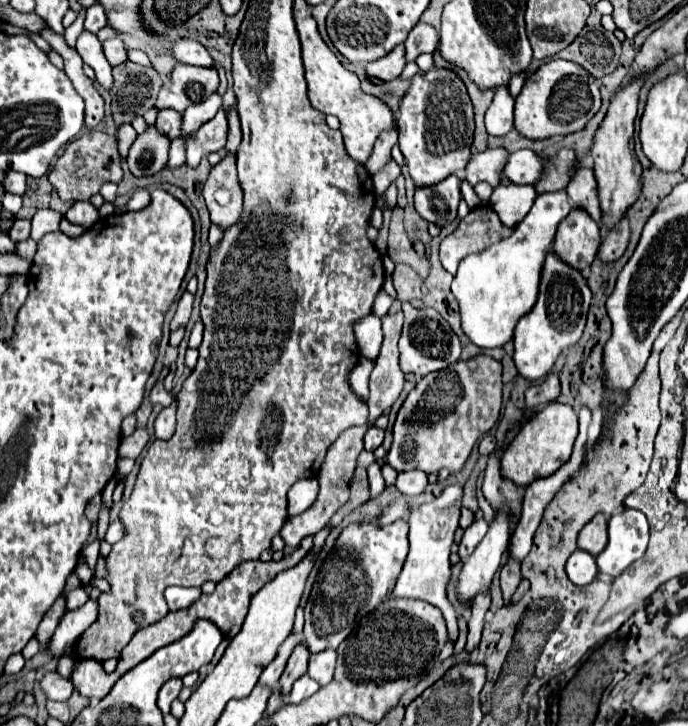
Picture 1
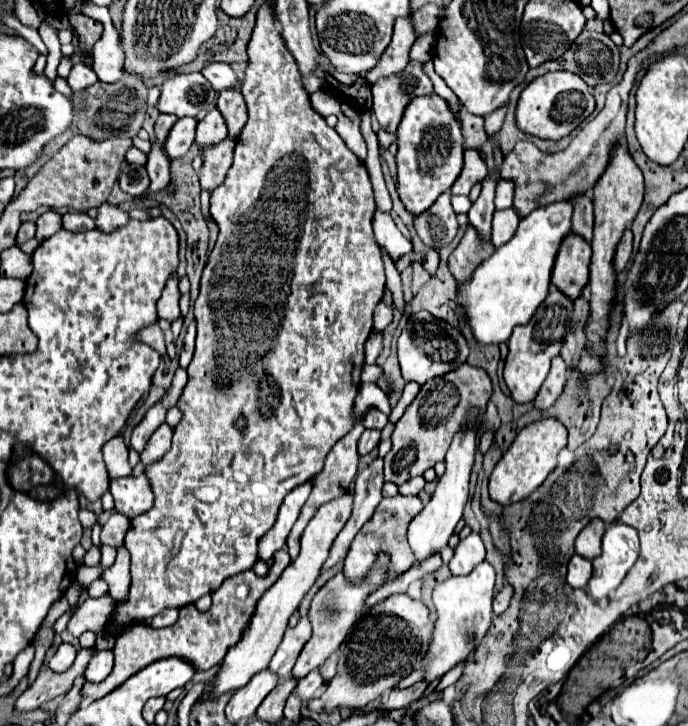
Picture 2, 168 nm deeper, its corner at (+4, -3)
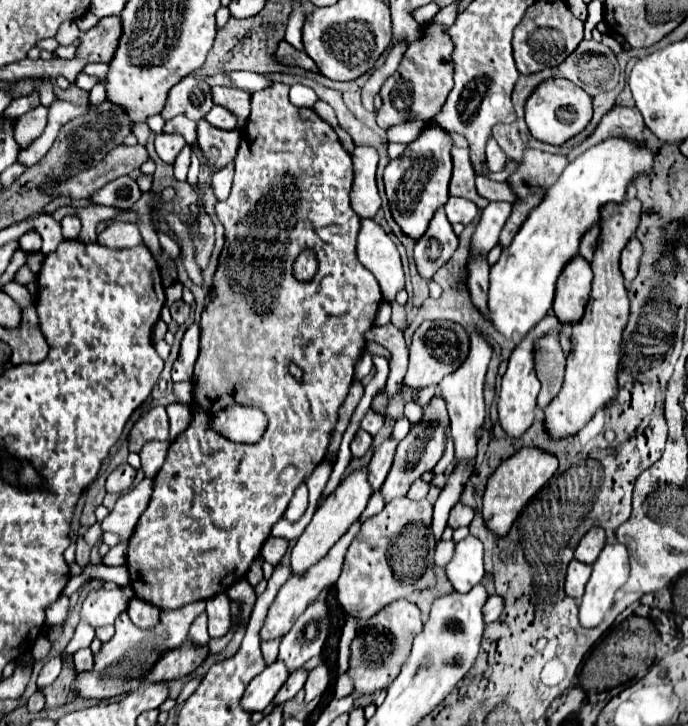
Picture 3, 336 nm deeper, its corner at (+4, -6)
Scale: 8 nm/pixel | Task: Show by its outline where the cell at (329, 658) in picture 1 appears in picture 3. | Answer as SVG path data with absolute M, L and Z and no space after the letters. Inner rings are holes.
M346 673L340 675L338 681L336 681L336 685L334 685L334 695L336 695L336 699L348 697L348 695L352 695L352 691L354 691L354 683L352 683L352 679L350 679Z

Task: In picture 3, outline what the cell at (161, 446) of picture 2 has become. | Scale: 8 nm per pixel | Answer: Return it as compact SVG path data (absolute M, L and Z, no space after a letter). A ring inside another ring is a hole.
M150 441L142 447L140 451L140 457L142 457L142 471L146 473L146 477L154 477L156 471L160 471L164 459L166 459L166 453L168 453L168 445L170 443L162 443L162 441Z

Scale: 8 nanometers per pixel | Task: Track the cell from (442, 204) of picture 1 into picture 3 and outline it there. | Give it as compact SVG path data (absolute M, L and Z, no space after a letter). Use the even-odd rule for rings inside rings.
M438 209L428 231L414 247L414 261L418 275L430 281L434 273L452 257L456 247L458 247L458 237L454 235L444 209Z

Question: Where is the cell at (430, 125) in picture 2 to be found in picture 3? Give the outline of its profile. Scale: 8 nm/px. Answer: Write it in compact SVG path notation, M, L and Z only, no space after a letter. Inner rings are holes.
M430 125L414 143L408 145L408 149L398 159L390 161L384 169L384 185L392 217L400 225L402 233L414 241L418 241L424 235L436 209L446 205L450 197L448 195L448 183L452 177L450 149L452 149L450 133L436 125Z

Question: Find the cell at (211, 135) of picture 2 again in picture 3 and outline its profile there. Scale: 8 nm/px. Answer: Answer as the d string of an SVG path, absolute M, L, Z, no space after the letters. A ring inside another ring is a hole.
M214 105L206 113L206 121L212 123L214 127L220 127L220 129L234 129L236 127L236 117L232 115L232 111L228 111L226 107L220 107L220 105Z

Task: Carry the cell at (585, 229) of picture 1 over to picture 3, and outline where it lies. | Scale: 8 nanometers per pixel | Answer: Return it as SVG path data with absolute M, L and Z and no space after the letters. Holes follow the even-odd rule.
M582 257L572 259L568 267L564 267L554 297L554 313L560 323L576 323L584 315L592 285L592 269L590 263L584 263Z

